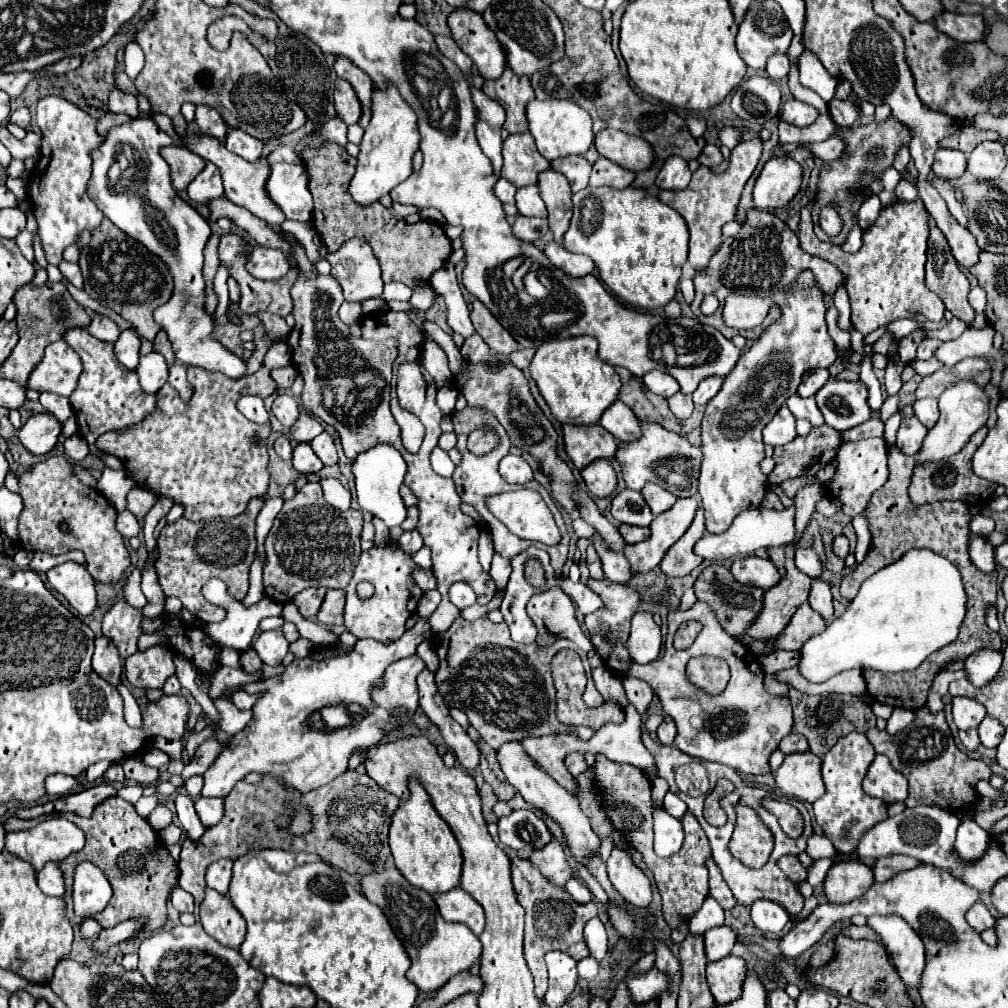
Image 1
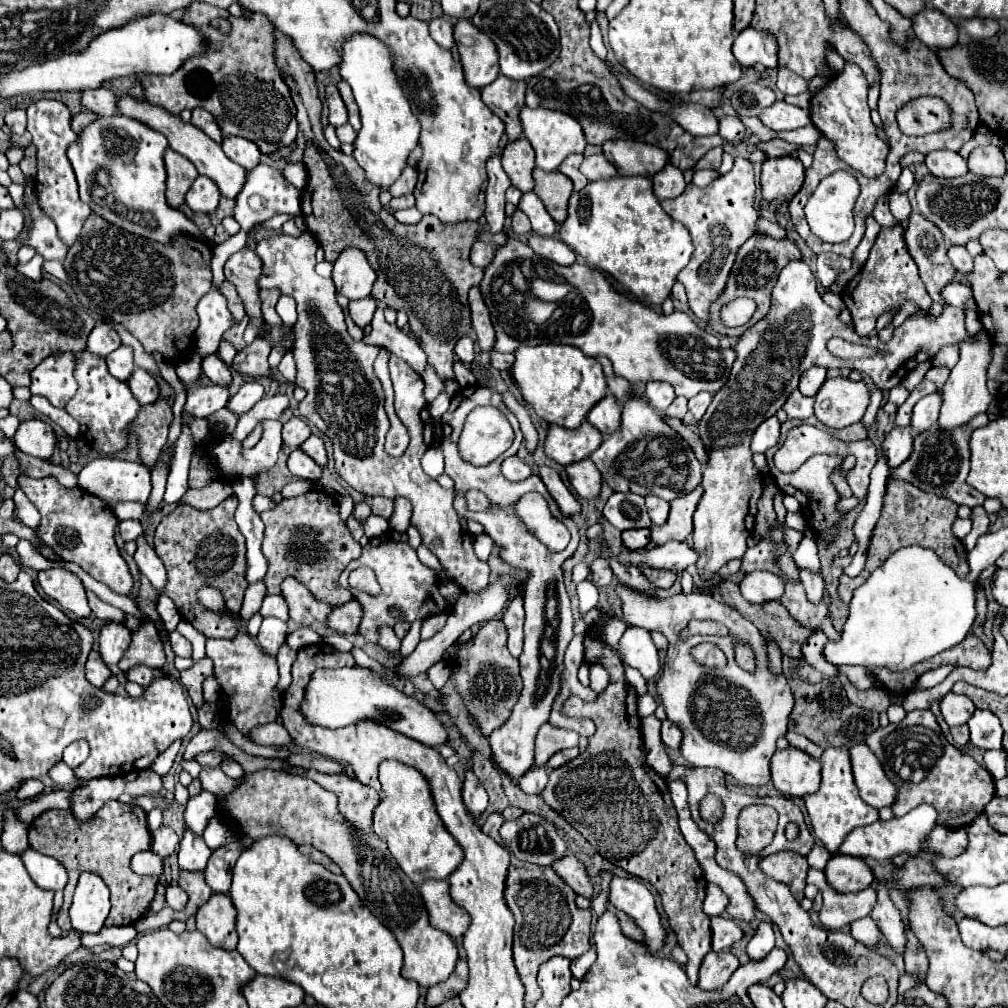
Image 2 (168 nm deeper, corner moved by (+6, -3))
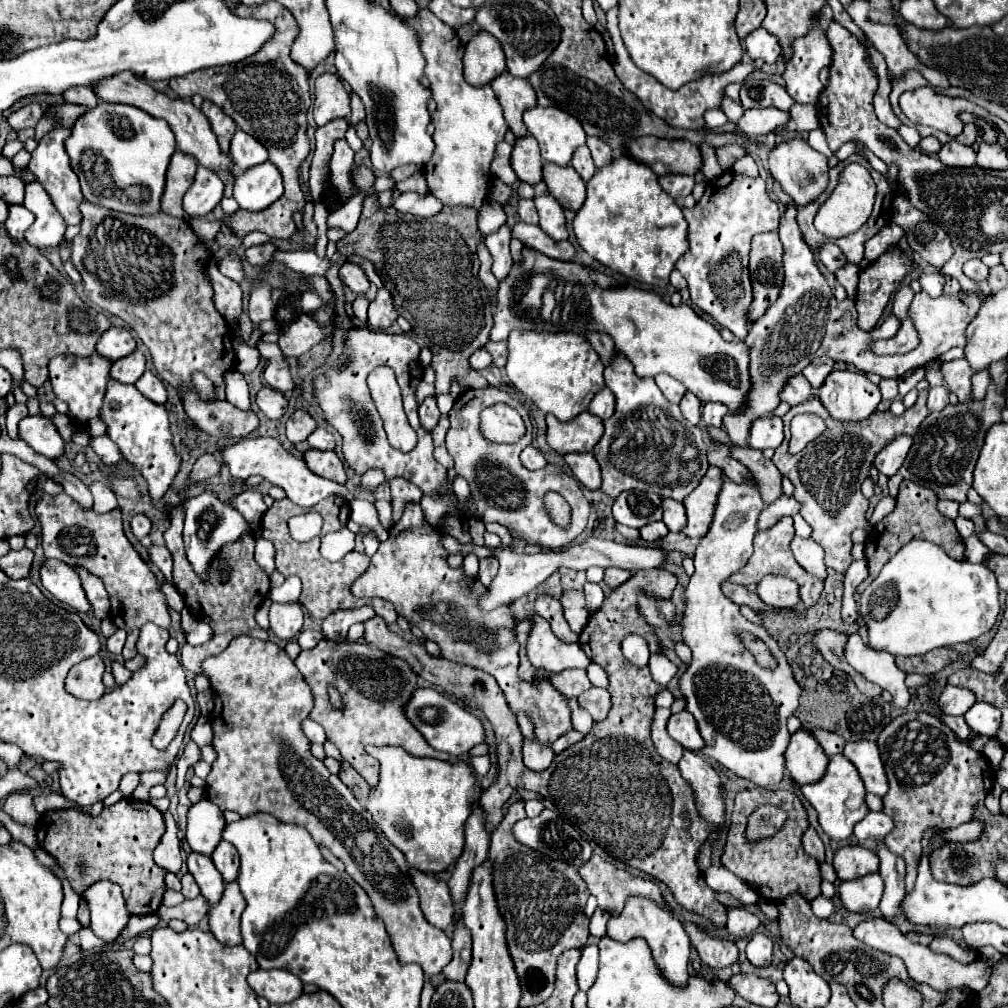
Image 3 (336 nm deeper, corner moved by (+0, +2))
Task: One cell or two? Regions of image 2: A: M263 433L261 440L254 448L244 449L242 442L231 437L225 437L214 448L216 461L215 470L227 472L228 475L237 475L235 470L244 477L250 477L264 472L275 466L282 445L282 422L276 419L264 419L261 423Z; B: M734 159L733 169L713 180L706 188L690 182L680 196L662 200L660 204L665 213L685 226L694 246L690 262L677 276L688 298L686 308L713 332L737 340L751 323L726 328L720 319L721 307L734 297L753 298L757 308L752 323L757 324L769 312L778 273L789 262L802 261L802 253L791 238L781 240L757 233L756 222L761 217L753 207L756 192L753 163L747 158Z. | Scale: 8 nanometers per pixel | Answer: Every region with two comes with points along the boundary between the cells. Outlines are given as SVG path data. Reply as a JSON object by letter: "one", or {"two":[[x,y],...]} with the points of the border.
{"A":"one","B":{"two":[[756,233],[751,235],[737,249],[723,289],[708,306],[706,323]]}}

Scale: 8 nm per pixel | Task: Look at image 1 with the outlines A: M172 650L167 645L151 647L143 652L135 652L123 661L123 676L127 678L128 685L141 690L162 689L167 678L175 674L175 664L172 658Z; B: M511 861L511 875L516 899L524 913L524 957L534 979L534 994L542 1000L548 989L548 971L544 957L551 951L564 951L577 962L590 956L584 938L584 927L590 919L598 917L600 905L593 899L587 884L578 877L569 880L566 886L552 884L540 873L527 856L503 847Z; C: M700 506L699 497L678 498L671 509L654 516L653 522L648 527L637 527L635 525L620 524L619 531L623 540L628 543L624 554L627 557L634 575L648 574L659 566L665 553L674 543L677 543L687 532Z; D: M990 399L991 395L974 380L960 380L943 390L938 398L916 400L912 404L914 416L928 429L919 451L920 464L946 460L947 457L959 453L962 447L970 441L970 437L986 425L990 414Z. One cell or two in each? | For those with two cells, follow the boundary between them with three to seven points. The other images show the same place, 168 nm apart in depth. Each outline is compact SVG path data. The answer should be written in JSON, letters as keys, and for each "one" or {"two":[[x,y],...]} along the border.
{"A":"one","B":{"two":[[564,886],[564,890],[577,902],[585,903],[592,899]]},"C":{"two":[[650,526],[650,534],[645,540],[628,544]]},"D":{"two":[[938,398],[938,419],[928,430]]}}

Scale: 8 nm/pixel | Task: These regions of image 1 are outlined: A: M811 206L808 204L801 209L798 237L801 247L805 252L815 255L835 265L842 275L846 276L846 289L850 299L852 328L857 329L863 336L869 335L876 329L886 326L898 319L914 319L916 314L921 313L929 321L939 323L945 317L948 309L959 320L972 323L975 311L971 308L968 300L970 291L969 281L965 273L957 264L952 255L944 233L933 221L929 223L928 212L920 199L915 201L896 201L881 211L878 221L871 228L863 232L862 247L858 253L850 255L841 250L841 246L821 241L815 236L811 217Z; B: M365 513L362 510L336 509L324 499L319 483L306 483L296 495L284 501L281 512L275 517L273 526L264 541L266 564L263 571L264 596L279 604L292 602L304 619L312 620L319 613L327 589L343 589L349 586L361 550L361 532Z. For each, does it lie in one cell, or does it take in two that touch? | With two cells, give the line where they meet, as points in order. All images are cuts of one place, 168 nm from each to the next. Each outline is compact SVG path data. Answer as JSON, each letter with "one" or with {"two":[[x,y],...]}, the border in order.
{"A":{"two":[[929,223],[927,226],[928,236],[926,238],[924,283],[942,301],[946,308]]},"B":{"two":[[327,588],[323,586],[303,588],[292,601]]}}

